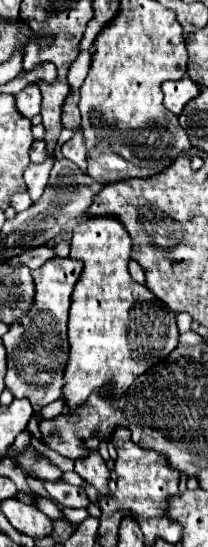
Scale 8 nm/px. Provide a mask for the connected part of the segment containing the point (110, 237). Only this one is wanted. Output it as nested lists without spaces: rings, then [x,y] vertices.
[[[83,217],[73,231],[69,257],[81,257],[85,263],[71,297],[67,329],[69,361],[63,379],[63,401],[73,413],[97,389],[103,397],[119,399],[139,375],[179,345],[179,331],[175,313],[167,311],[145,285],[131,279],[127,271],[131,237],[115,217]]]

